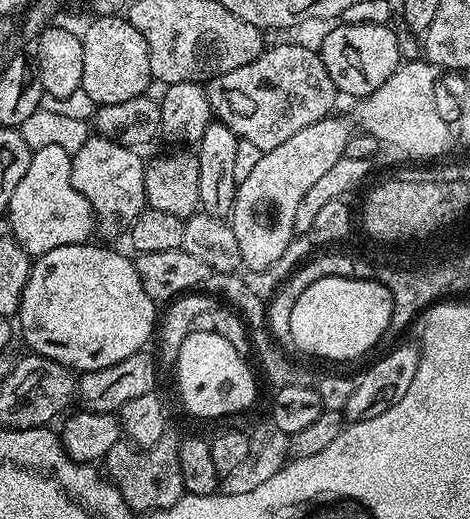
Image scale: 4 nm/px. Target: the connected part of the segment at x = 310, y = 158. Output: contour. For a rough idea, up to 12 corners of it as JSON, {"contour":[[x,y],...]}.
{"contour":[[330,116],[264,151],[237,183],[231,225],[246,271],[295,236],[295,210],[345,157]]}

